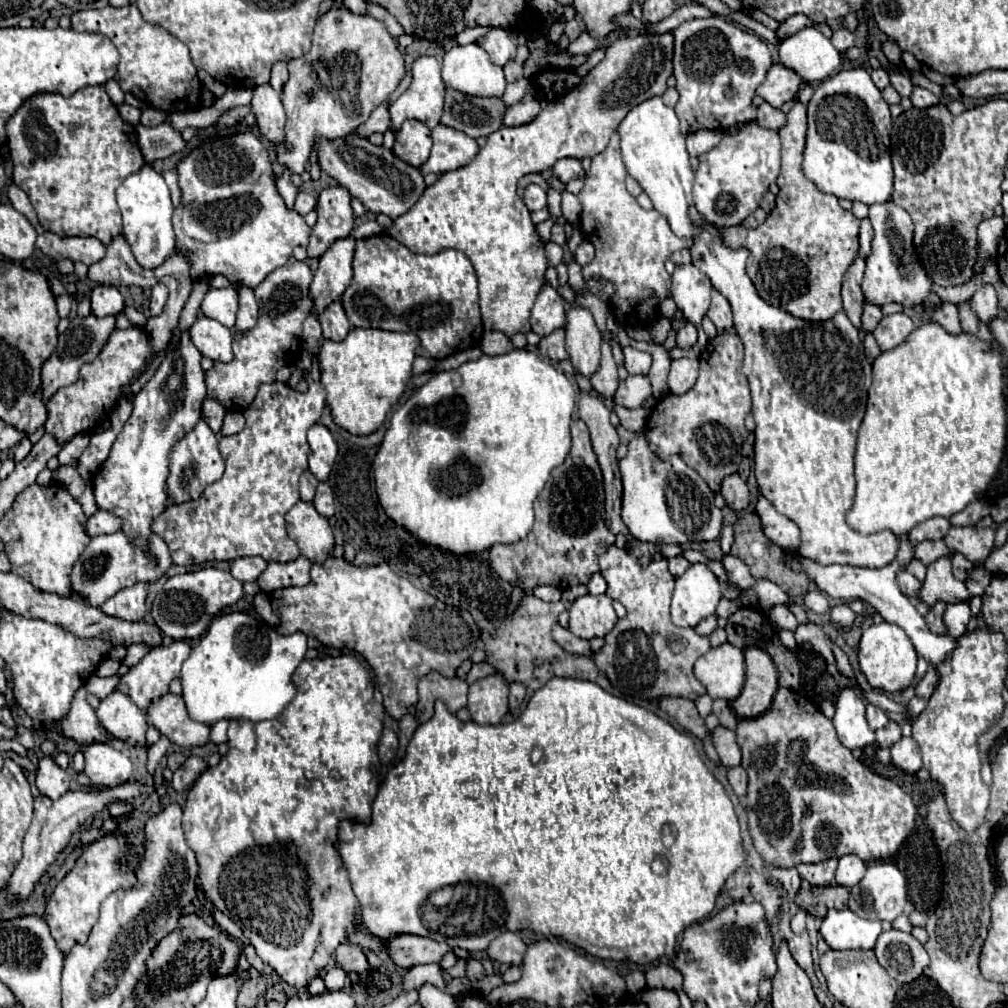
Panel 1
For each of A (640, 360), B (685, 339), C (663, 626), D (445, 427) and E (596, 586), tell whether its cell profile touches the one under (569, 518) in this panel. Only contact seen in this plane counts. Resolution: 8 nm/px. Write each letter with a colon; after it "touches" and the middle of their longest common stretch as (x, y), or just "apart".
A: apart
B: apart
C: touches (601, 555)
D: touches (540, 492)
E: touches (590, 577)

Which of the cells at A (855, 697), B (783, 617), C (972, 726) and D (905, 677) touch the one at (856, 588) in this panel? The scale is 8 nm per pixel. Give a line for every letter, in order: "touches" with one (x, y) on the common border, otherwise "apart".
A: apart
B: apart
C: touches (951, 654)
D: touches (904, 633)

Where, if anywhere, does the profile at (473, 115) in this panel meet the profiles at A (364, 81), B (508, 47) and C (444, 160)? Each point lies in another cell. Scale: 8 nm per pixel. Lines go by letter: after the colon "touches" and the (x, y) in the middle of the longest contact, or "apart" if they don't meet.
A: apart
B: apart
C: touches (458, 129)

